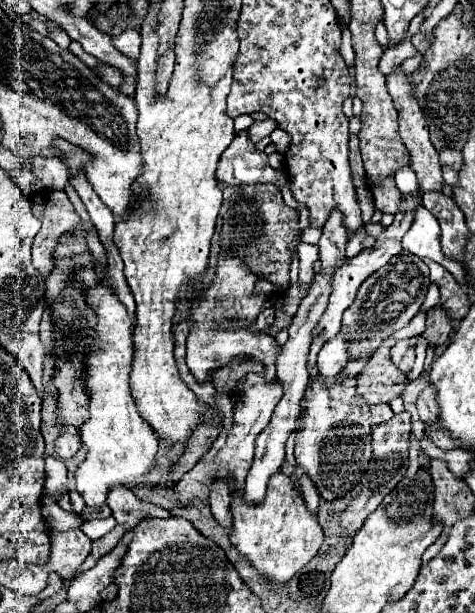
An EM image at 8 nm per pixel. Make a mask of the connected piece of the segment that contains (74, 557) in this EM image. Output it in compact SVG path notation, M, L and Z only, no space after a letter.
M83 531L51 533L51 559L43 565L43 575L55 571L63 579L73 577L85 557L91 553L91 539Z

